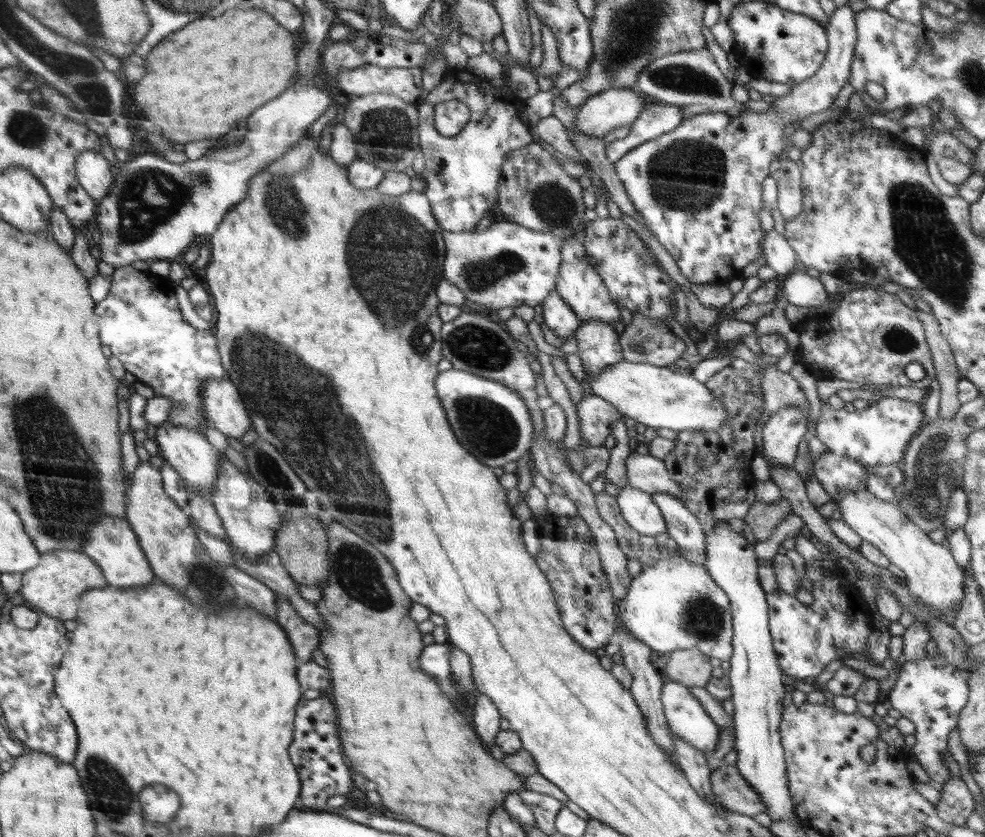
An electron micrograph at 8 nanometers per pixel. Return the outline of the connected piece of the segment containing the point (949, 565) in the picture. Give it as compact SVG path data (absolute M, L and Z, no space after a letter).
M871 492L844 493L837 502L841 520L863 541L876 546L900 572L907 576L909 590L926 604L940 610L955 609L964 598L963 569L945 544L936 544L920 531L896 505L876 498Z

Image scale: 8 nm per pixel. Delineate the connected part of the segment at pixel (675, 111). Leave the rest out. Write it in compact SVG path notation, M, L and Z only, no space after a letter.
M650 101L631 124L630 132L624 138L605 145L606 158L615 163L639 144L672 132L685 120L682 108L682 105L664 105Z

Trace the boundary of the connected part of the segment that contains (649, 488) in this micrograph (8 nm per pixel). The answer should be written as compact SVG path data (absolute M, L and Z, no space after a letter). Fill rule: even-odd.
M632 452L632 454L628 456L628 459L626 459L626 476L630 487L643 490L650 494L665 492L666 494L671 494L676 497L680 497L681 494L683 494L681 484L671 480L663 460L658 460L658 458L654 458L654 456L648 454L642 456L636 452Z

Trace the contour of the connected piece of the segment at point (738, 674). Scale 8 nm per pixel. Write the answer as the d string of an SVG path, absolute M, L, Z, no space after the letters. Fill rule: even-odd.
M719 522L714 528L708 528L706 534L706 570L710 573L713 581L728 595L731 611L733 614L733 653L729 658L730 672L727 673L730 680L734 705L733 714L733 734L735 743L733 748L736 750L736 767L740 776L747 780L753 790L755 790L765 804L765 813L771 820L797 820L795 806L792 802L788 790L788 777L786 774L786 763L779 724L782 720L784 706L785 684L782 683L782 670L777 661L776 651L773 649L773 640L769 631L767 593L762 590L758 580L759 561L754 552L754 546L747 542L747 539L735 528L726 525L726 522Z

